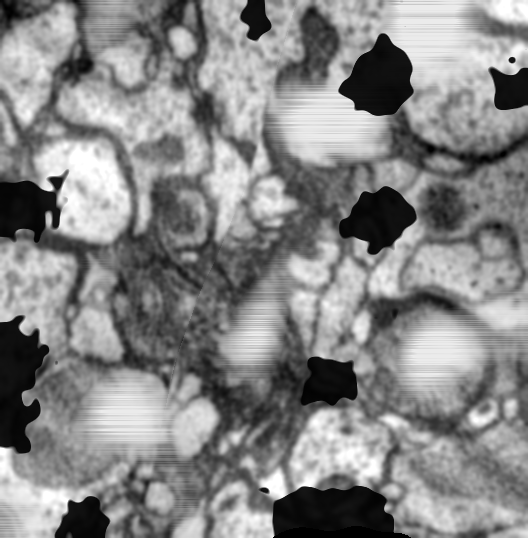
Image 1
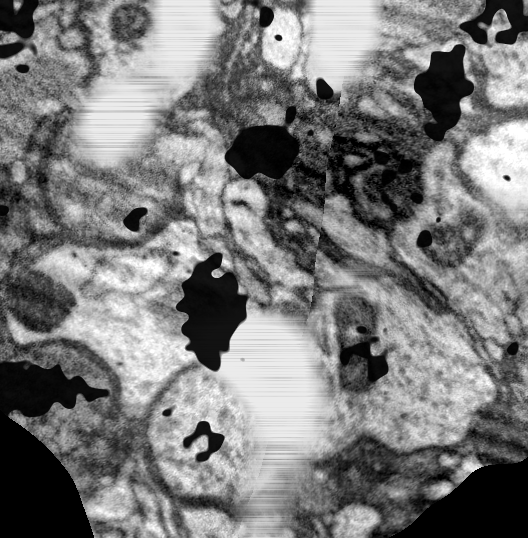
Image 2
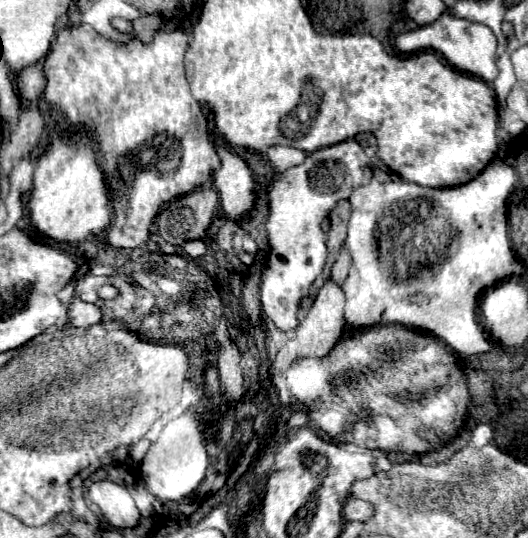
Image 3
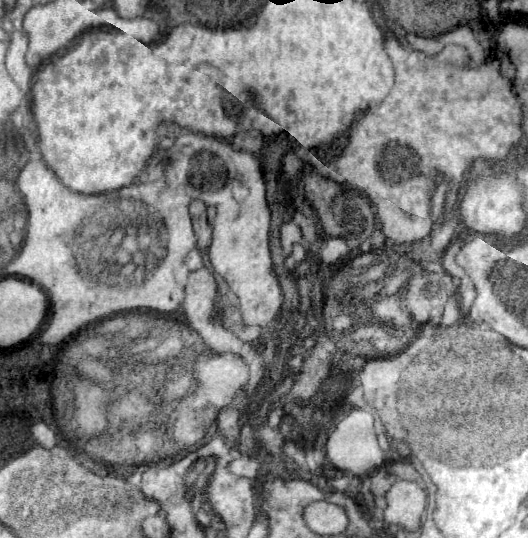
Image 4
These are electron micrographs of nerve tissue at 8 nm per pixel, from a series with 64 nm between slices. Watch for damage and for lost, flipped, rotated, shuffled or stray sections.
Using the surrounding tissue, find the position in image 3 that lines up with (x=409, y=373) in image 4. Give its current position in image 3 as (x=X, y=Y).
(x=132, y=364)

